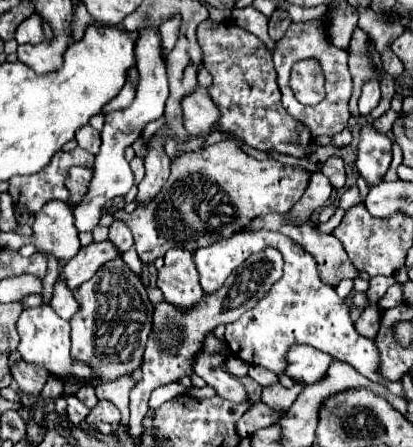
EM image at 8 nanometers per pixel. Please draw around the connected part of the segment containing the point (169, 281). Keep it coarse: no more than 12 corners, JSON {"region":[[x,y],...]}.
{"region":[[167,252],[157,274],[163,298],[189,306],[201,292],[193,254]]}

